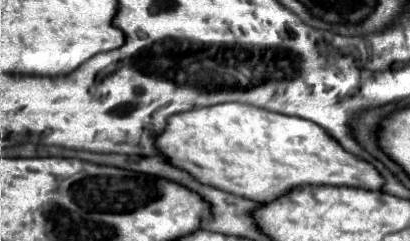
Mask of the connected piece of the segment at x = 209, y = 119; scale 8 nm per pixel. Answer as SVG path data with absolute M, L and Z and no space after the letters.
M231 102L231 104L217 104L209 108L197 108L197 110L173 114L165 130L157 136L155 148L171 166L189 172L197 182L253 200L253 202L275 200L283 192L301 184L353 186L353 188L367 188L367 190L381 190L383 186L381 174L371 164L345 152L317 124L295 118L295 116L269 112L257 106L249 106L249 104Z

